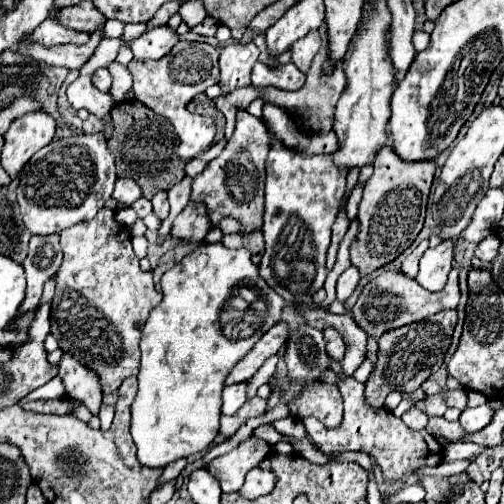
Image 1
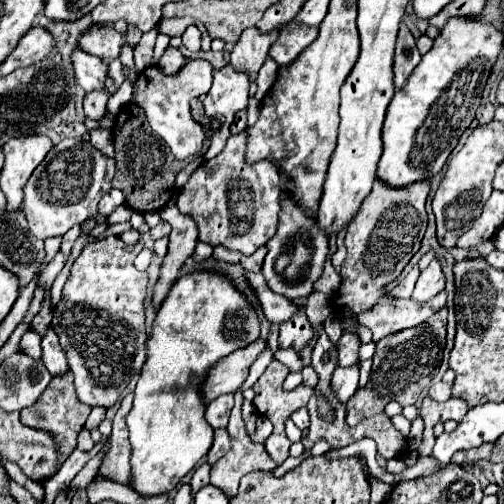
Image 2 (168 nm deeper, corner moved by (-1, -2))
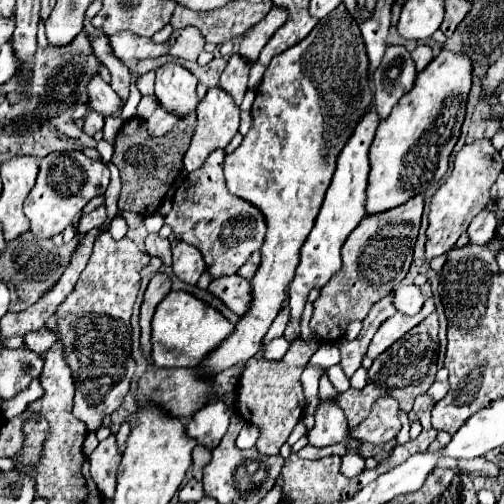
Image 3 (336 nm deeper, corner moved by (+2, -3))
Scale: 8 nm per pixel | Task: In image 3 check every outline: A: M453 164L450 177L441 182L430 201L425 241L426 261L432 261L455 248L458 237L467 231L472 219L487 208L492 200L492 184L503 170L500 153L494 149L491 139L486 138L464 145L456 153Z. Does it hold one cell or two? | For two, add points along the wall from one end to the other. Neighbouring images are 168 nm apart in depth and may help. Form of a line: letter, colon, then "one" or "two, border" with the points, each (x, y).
A: one

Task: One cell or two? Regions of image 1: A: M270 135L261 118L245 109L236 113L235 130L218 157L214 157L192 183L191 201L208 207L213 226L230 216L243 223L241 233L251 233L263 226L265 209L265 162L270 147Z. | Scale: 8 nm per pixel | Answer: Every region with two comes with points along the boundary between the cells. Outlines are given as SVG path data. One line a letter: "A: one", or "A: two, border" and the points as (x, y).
A: one

